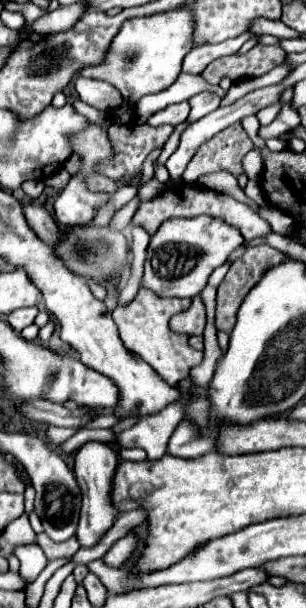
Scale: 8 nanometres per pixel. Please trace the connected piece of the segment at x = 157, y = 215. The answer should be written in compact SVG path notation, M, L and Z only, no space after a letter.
M177 184L177 186L169 186L165 188L159 196L155 196L153 200L149 202L141 202L135 216L133 216L133 226L141 226L145 228L151 236L157 232L157 228L167 220L167 218L173 218L173 216L185 216L185 218L191 218L191 216L199 216L199 214L211 214L215 218L223 218L227 220L229 224L233 222L245 240L253 240L253 238L259 238L259 236L267 236L271 234L271 226L267 220L263 220L255 210L247 208L245 204L237 202L233 196L229 194L221 194L217 190L211 190L211 188L205 188L205 186L197 186L197 184Z

